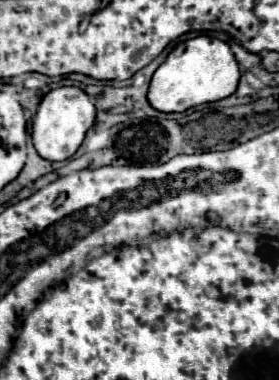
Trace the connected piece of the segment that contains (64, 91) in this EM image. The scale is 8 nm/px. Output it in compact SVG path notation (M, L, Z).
M75 86L55 88L41 100L39 110L33 118L33 132L31 132L33 146L45 160L53 162L67 160L77 152L77 148L85 138L85 132L93 126L93 122L95 122L95 104L83 90Z

